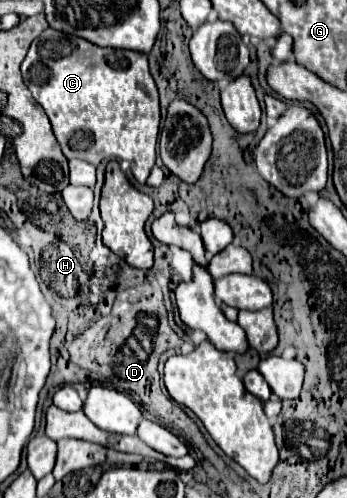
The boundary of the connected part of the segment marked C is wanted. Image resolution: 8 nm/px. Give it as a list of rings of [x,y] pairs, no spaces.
[[[46,28],[30,46],[22,62],[22,76],[34,100],[46,110],[52,124],[52,132],[68,160],[80,158],[94,166],[98,166],[104,158],[130,160],[134,178],[140,184],[146,182],[156,162],[156,142],[160,126],[158,90],[154,78],[150,76],[146,54],[134,50],[100,48],[84,38]]]

